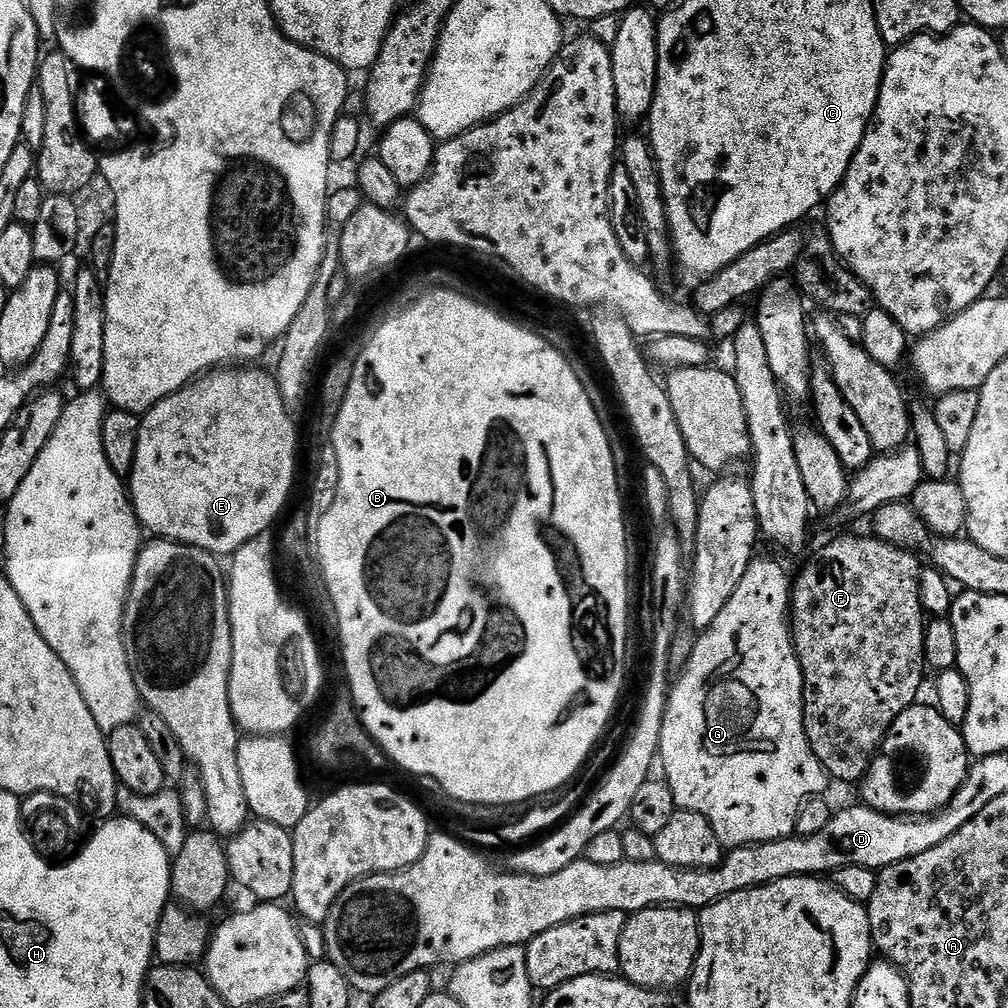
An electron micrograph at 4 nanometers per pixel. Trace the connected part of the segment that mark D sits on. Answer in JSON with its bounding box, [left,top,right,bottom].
[802,787,965,876]

